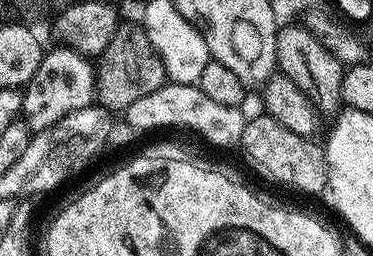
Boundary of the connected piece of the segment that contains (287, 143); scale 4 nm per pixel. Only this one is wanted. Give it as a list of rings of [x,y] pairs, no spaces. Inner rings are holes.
[[[267,115],[249,116],[244,123],[239,148],[248,161],[264,177],[273,177],[280,185],[289,185],[300,193],[324,193],[328,187],[328,160],[324,145],[312,137],[294,135],[290,127],[282,127],[278,119]]]

